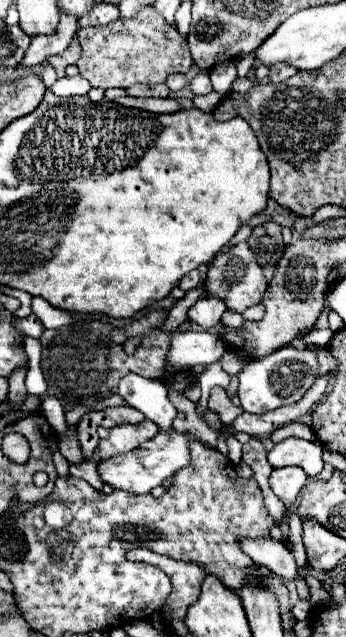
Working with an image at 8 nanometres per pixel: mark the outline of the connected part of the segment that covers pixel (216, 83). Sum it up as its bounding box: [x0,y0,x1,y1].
[210,60,237,95]

